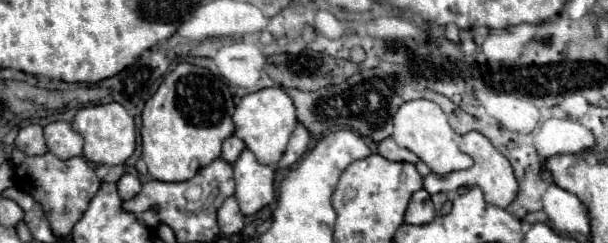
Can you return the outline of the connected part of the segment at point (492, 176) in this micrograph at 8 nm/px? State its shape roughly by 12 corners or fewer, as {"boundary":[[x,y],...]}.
{"boundary":[[477,131],[461,151],[473,167],[425,177],[425,191],[481,187],[485,201],[507,207],[517,195],[511,163]]}

